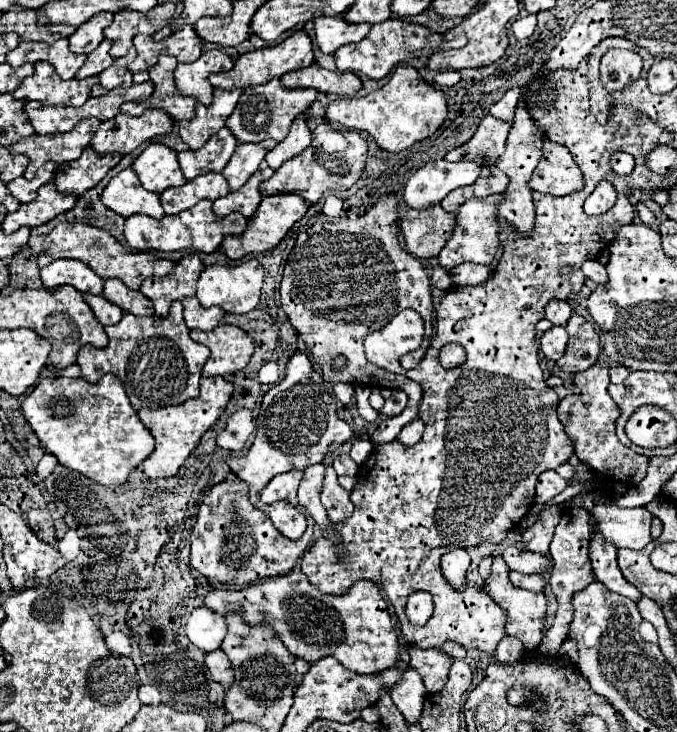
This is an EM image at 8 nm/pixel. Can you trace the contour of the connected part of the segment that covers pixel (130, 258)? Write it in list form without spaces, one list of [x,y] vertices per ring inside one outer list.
[[[60,223],[46,235],[46,239],[42,243],[42,251],[38,255],[38,267],[46,267],[56,259],[78,259],[78,261],[86,263],[90,269],[94,269],[96,275],[100,275],[102,279],[116,277],[134,291],[140,289],[144,279],[164,277],[164,273],[170,273],[170,269],[174,267],[172,261],[160,259],[152,253],[128,249],[128,247],[120,245],[108,231],[90,227],[86,223]]]

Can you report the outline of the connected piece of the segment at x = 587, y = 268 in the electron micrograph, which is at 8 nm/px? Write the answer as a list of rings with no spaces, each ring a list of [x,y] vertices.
[[[594,259],[586,261],[586,263],[582,265],[582,271],[584,271],[584,275],[586,275],[588,279],[592,279],[594,283],[600,283],[600,285],[604,285],[604,283],[608,281],[608,273],[606,273],[606,267],[604,267],[602,263],[594,261]]]

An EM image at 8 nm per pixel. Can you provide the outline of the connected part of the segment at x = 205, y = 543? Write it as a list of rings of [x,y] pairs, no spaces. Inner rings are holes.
[[[302,471],[282,473],[274,477],[260,493],[260,499],[264,503],[274,503],[284,499],[296,505],[296,508],[305,515],[308,525],[298,541],[290,541],[282,537],[278,529],[274,529],[274,525],[246,525],[242,521],[240,513],[246,511],[246,503],[250,501],[248,485],[242,479],[232,477],[214,485],[198,509],[198,517],[190,535],[190,543],[192,543],[190,567],[200,571],[212,585],[236,585],[236,587],[250,585],[262,577],[276,577],[276,575],[290,573],[292,567],[298,563],[298,557],[302,557],[310,547],[315,527],[314,520],[296,499],[296,491],[302,477]]]

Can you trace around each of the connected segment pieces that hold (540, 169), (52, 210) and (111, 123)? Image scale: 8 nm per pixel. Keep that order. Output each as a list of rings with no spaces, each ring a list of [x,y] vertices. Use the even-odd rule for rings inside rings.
[[[544,141],[544,155],[530,179],[530,187],[540,193],[562,197],[582,191],[582,185],[582,171],[574,163],[570,151],[564,145]]]
[[[46,183],[38,189],[38,197],[34,201],[20,205],[18,211],[6,215],[2,229],[6,233],[14,233],[20,227],[40,227],[52,221],[56,215],[70,211],[74,203],[76,195],[60,193],[52,183]]]
[[[146,109],[140,117],[118,113],[116,117],[102,121],[92,137],[92,149],[96,153],[120,153],[128,155],[142,143],[170,133],[174,121],[162,109]]]

